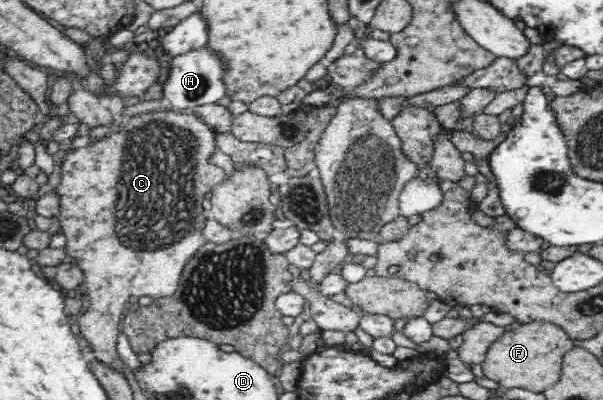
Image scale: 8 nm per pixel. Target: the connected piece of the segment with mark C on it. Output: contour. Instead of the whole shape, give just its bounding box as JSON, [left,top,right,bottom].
[56,110,224,371]

